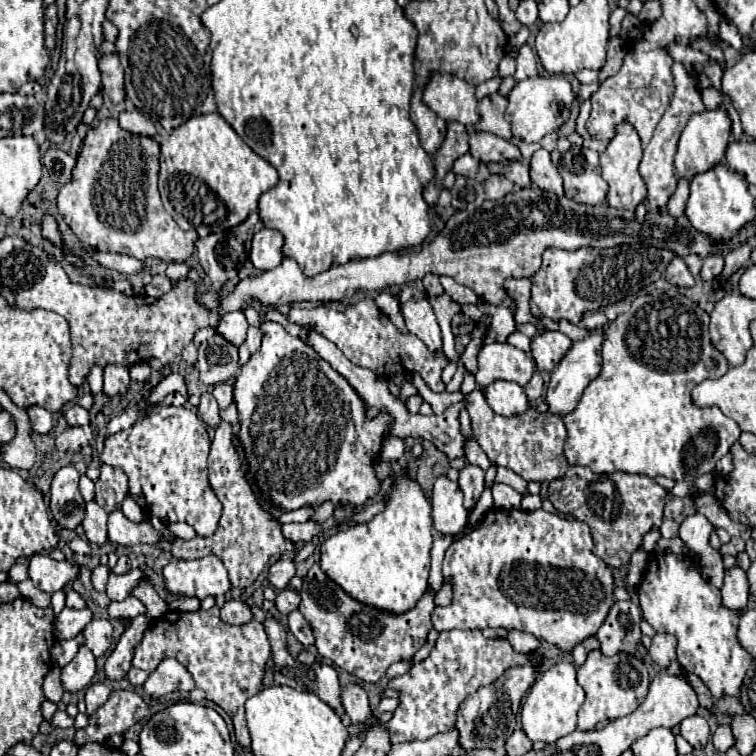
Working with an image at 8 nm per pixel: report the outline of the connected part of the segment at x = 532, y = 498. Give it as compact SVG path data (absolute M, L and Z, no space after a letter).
M525 495L521 501L521 509L524 511L534 511L542 507L542 498L540 495Z

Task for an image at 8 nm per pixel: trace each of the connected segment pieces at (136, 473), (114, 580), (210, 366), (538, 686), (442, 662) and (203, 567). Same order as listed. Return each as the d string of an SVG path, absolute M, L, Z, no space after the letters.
M160 407L158 411L148 413L144 419L136 421L132 427L108 437L100 459L102 463L122 469L128 475L132 499L140 507L146 505L148 511L156 515L164 525L184 521L192 525L200 537L210 537L218 529L222 505L208 483L208 469L206 469L208 453L210 453L210 437L206 431L206 423L198 419L194 411L186 407Z
M140 567L130 569L128 573L122 573L122 575L116 575L116 573L110 571L106 593L108 593L108 597L112 601L122 601L122 599L126 599L130 595L130 591L134 587L140 585L140 581L148 581L144 569L140 569Z
M218 333L212 335L198 347L198 371L206 385L228 381L238 371L238 349Z
M568 661L556 663L550 669L546 669L530 689L530 695L526 697L520 715L522 729L534 743L536 741L556 743L560 737L576 729L576 713L582 703L584 703L584 689L576 683L576 667Z
M442 631L430 655L410 667L402 677L394 677L388 687L398 691L400 705L386 723L390 743L406 743L426 739L434 733L454 729L456 711L460 703L480 687L494 683L506 669L518 665L518 653L508 639L488 639L482 631Z
M214 555L194 559L194 561L172 559L162 573L166 579L168 591L172 591L174 595L206 599L208 595L214 595L214 597L226 595L230 589L228 573L222 561Z

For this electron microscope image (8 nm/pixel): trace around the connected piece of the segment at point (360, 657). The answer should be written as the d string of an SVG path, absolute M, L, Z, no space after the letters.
M456 535L436 537L432 545L432 569L430 569L430 591L422 595L418 605L404 613L404 615L392 615L386 611L370 609L368 605L362 605L348 597L334 581L326 577L326 573L320 569L318 563L312 565L308 575L304 577L304 585L300 589L300 607L298 611L306 617L310 623L314 637L316 637L316 651L330 661L336 667L346 669L348 673L356 675L358 679L366 683L376 683L384 677L386 669L396 661L408 661L414 657L414 653L426 643L426 635L432 629L430 615L434 611L434 593L442 587L442 557L444 551L450 547L450 543L456 539Z

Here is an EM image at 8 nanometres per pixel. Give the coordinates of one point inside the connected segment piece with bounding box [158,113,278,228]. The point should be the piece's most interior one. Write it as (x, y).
(206, 147)

